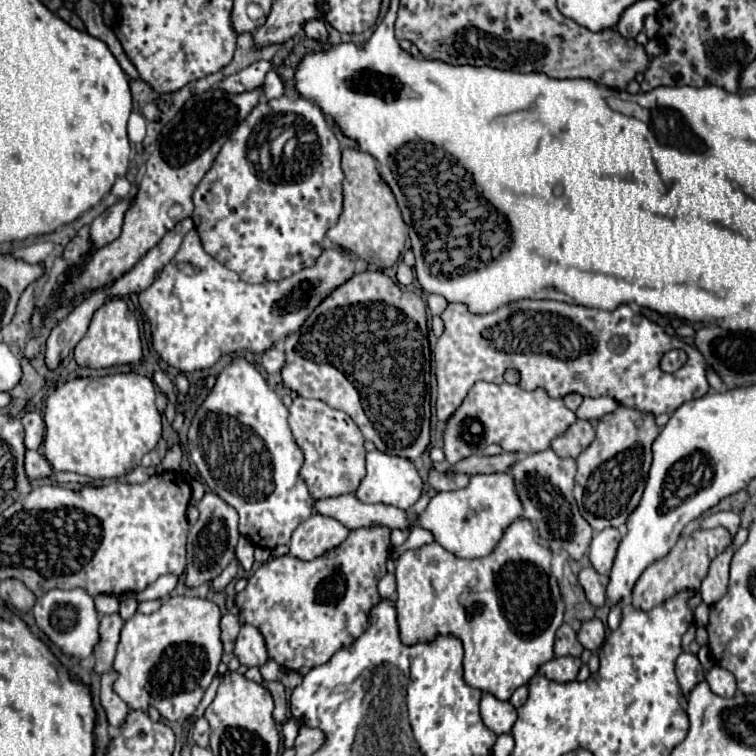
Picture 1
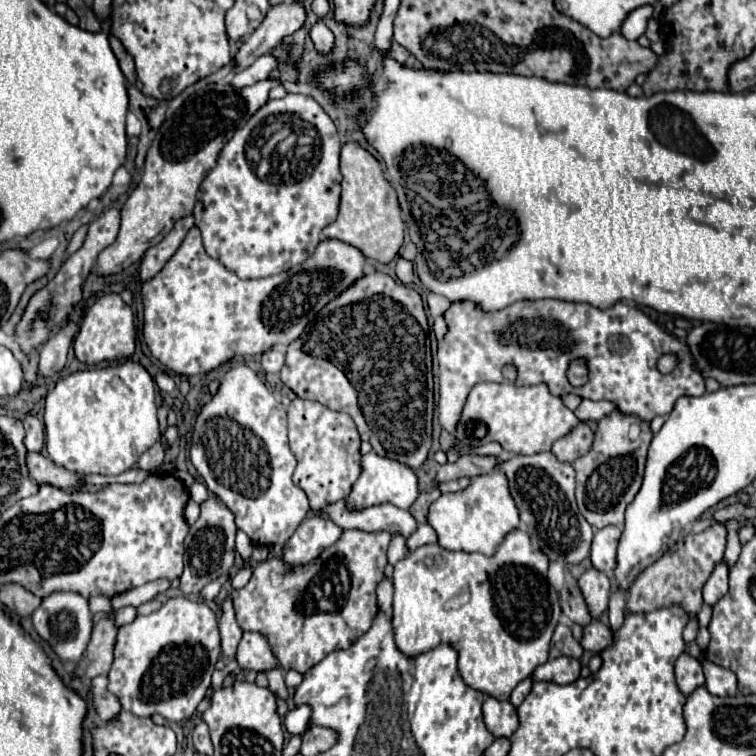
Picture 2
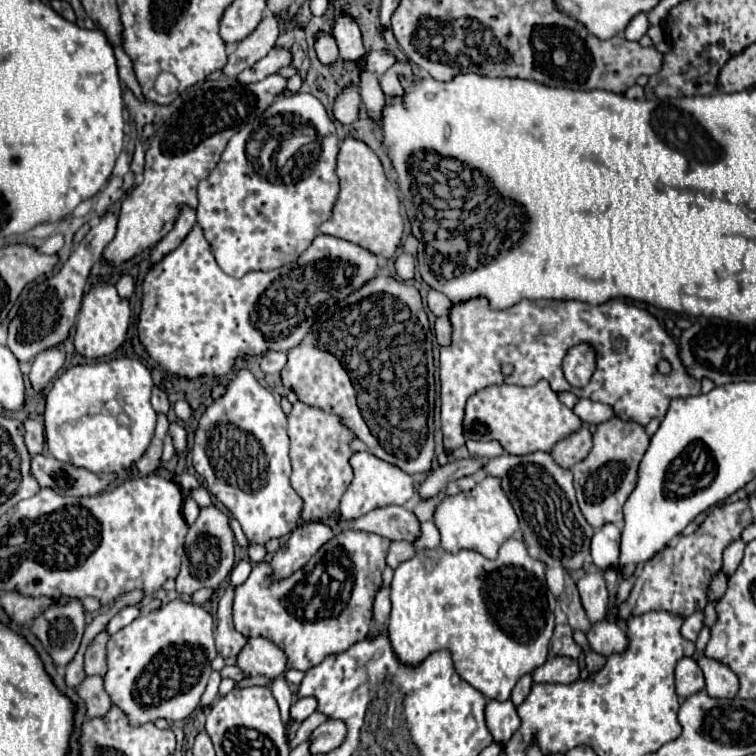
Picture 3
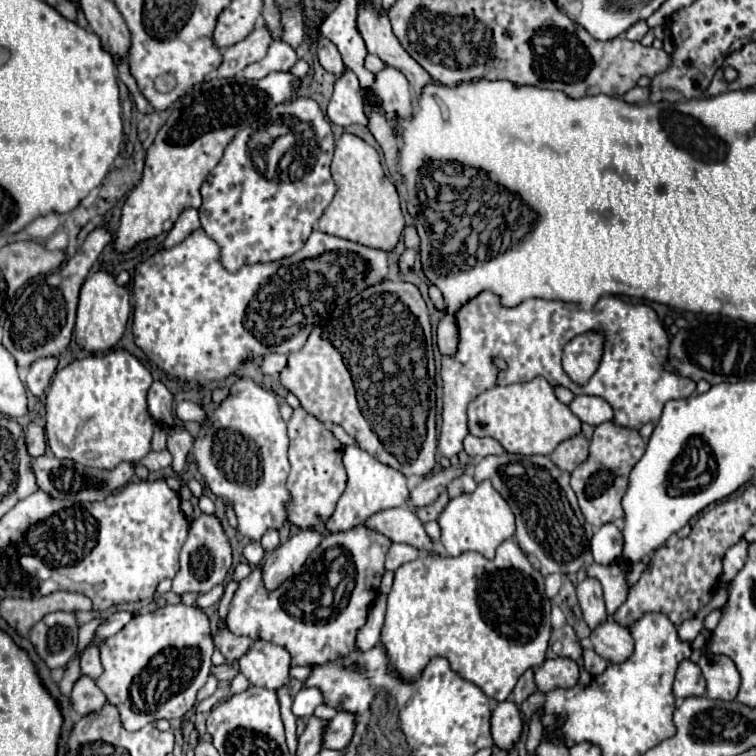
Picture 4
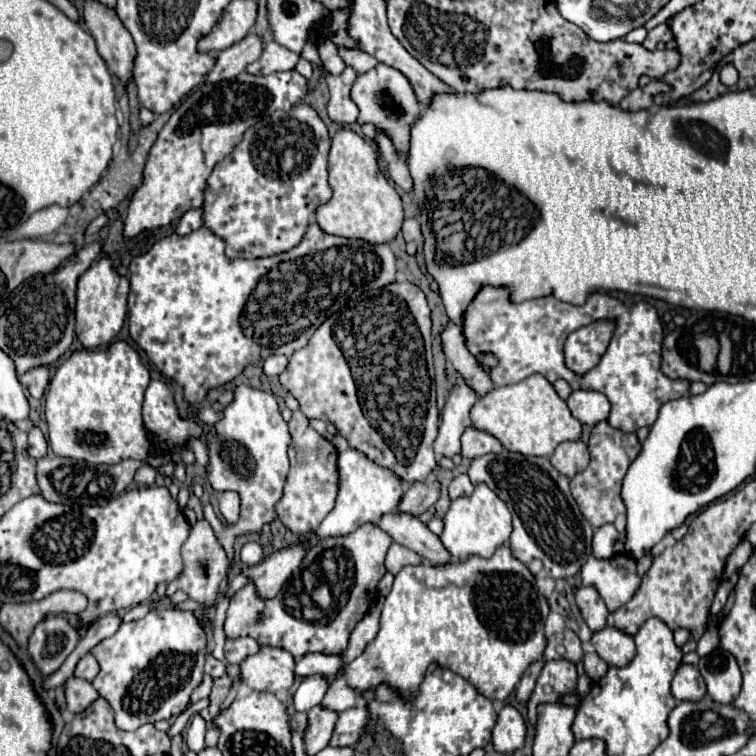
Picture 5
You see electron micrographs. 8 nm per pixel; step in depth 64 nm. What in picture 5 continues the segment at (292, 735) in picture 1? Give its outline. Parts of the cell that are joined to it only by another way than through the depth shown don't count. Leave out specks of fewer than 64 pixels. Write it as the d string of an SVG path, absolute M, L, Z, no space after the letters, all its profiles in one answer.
M312 674L302 678L302 684L294 694L294 710L308 712L314 704L322 702L326 690L328 690L328 680L324 678L324 674Z

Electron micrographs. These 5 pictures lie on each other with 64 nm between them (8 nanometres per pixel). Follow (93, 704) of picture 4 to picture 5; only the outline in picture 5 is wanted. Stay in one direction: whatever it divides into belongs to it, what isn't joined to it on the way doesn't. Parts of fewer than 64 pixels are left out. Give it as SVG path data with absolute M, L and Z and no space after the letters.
M74 676L66 680L64 694L66 694L66 708L74 714L82 712L84 708L88 708L88 704L92 704L92 700L98 698L98 692L92 688L88 680L74 678Z

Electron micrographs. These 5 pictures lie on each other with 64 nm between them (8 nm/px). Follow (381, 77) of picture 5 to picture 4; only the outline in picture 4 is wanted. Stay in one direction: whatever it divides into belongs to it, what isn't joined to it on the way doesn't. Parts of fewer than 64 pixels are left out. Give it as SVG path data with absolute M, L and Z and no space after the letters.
M382 68L374 74L374 82L368 90L362 90L362 102L374 100L380 112L390 124L396 124L398 118L412 118L414 114L414 96L404 74L396 68Z

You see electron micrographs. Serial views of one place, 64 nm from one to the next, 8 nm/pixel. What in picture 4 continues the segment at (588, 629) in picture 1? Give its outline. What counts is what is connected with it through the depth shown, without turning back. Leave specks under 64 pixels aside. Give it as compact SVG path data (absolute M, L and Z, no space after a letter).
M612 618L602 622L590 636L594 650L608 662L624 662L634 652L634 640L630 630L616 624Z

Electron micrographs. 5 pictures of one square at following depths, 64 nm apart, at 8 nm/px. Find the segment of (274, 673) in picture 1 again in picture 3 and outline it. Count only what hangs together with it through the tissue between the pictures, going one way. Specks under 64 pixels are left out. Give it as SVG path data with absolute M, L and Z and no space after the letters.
M280 676L280 680L274 680L274 682L272 682L270 690L272 690L272 694L274 694L274 698L276 698L278 706L280 706L282 722L284 722L286 726L290 726L290 722L292 722L292 718L290 718L290 706L292 706L292 692L290 692L290 688L288 688L286 680L284 680L284 678Z

